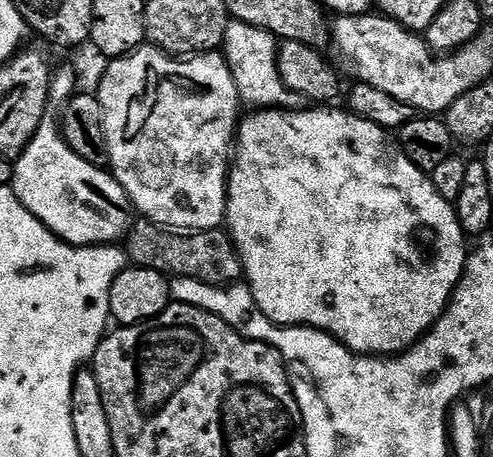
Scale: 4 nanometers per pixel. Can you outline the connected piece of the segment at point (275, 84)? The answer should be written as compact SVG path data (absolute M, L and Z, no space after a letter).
M236 19L230 20L223 56L228 66L231 67L232 78L240 91L242 102L253 109L258 108L288 108L306 109L310 102L305 95L291 92L282 81L278 69L277 50L278 38L265 29L257 28L251 24L244 24Z

